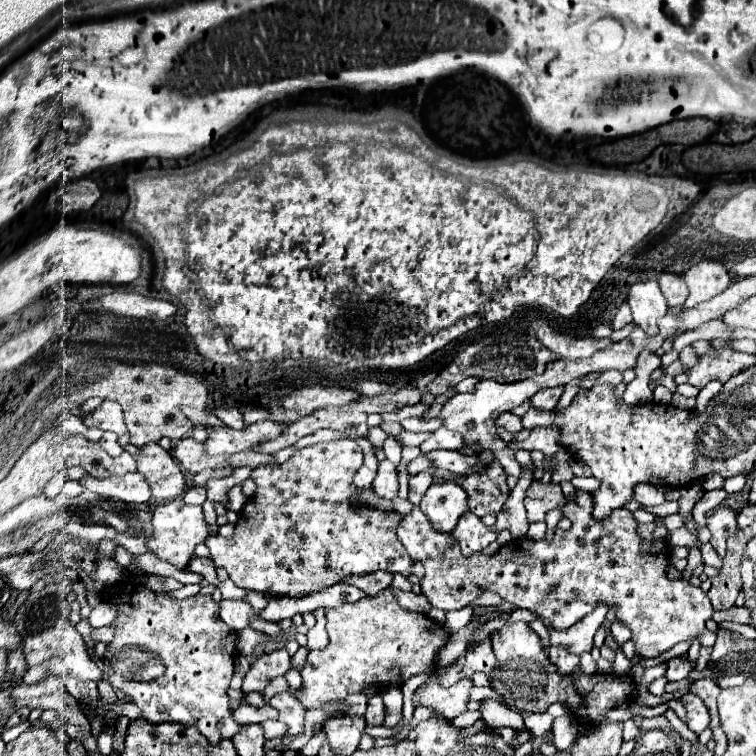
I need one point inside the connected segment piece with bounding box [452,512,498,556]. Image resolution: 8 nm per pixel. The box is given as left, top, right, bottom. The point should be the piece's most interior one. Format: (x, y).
(473, 535)

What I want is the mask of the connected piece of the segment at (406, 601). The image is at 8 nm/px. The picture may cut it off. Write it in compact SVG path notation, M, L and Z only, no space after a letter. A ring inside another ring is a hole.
M388 588L388 590L392 592L392 596L396 596L396 600L398 600L398 604L400 604L402 608L428 614L430 604L428 604L428 600L424 600L424 596L418 596L418 594L414 594L414 592L402 592L402 590L396 590L396 588Z

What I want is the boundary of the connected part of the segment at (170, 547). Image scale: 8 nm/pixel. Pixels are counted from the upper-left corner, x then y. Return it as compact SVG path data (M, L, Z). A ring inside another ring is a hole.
M180 498L172 500L168 504L156 506L152 524L154 524L154 536L148 540L150 552L154 552L160 560L166 560L181 570L188 567L196 544L200 544L208 538L208 526L206 526L206 520L202 514L202 506L184 504Z

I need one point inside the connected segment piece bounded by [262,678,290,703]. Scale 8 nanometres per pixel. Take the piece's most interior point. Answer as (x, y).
(277, 685)

